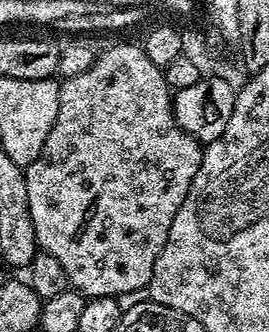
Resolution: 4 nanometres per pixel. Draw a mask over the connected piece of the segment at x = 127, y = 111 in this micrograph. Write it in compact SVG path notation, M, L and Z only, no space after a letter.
M122 42L119 46L110 46L95 57L94 63L87 71L78 76L65 79L59 85L60 108L56 116L56 124L52 132L48 132L48 140L44 140L44 148L34 163L25 167L28 184L28 212L32 212L32 228L36 228L36 240L39 251L56 256L63 265L71 287L83 298L99 298L112 296L118 298L122 294L134 294L137 290L145 291L152 280L152 272L156 268L156 260L164 248L170 235L172 220L176 212L180 212L180 204L188 196L188 188L192 180L196 180L196 172L202 163L203 143L198 142L180 124L176 124L174 100L170 86L166 82L163 67L152 64L143 52L141 45Z

